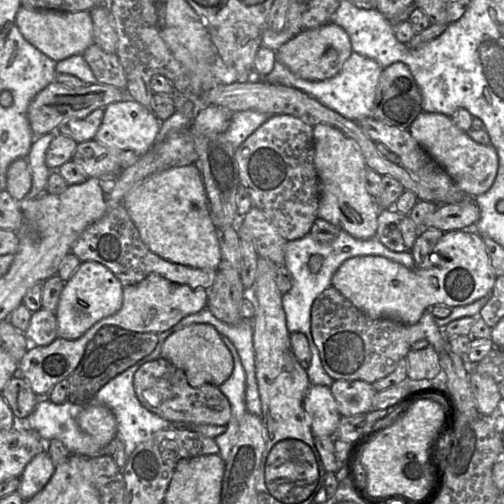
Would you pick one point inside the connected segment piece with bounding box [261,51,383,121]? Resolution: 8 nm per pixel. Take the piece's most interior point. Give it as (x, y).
(351, 93)

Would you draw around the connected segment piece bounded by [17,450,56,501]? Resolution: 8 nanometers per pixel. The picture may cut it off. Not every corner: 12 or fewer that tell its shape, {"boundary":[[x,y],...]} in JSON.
{"boundary":[[47,450],[24,468],[17,492],[24,501],[55,473]]}

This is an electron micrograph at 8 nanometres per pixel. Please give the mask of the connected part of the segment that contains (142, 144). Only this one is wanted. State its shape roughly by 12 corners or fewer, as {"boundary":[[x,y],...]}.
{"boundary":[[131,98],[104,108],[94,140],[143,155],[160,121]]}

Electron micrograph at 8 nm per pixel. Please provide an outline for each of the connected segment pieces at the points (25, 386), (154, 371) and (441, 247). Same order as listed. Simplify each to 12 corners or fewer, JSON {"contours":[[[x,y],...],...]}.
{"contours":[[[13,377],[1,393],[16,419],[40,400],[29,383]],[[161,357],[136,371],[143,407],[176,427],[226,426],[230,403]],[[444,232],[420,267],[355,256],[332,277],[371,319],[416,324],[496,282],[482,237]]]}

